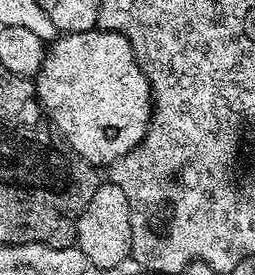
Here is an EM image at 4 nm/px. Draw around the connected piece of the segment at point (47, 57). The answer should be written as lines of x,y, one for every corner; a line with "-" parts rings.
92,30
56,35
46,45
37,68
39,73
33,76
33,83
39,103
43,105
44,113
55,131
81,158
96,166
109,166
117,158
132,152
145,138
153,111
151,83
145,78
133,54
133,46
129,46
121,34

